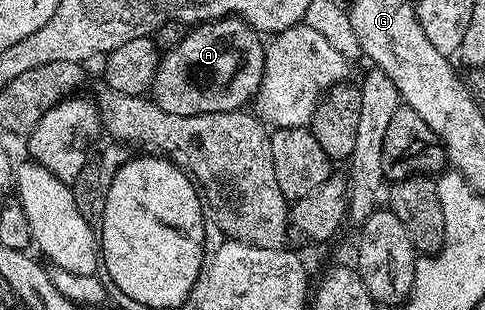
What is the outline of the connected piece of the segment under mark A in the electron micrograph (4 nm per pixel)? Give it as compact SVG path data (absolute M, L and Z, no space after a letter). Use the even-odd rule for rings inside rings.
M238 17L213 19L192 26L179 45L160 58L153 101L165 113L196 115L246 108L263 83L265 43L260 32Z

